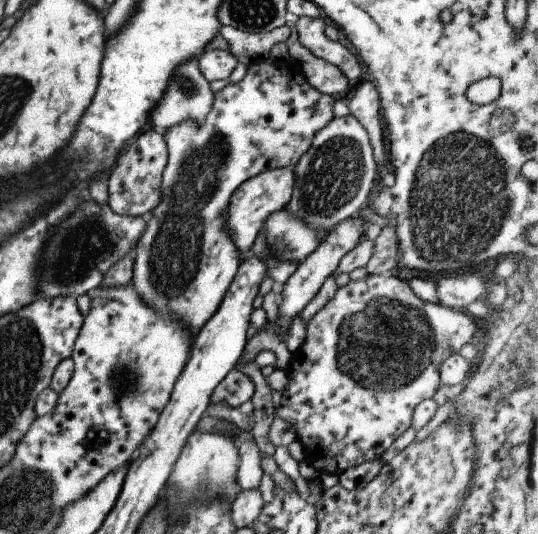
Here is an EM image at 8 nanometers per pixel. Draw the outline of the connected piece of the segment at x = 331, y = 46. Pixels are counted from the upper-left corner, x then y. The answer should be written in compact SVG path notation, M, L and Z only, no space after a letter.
M300 17L294 32L298 34L301 46L312 52L318 59L334 64L352 84L360 82L362 68L356 56L338 41L325 36L325 18Z

